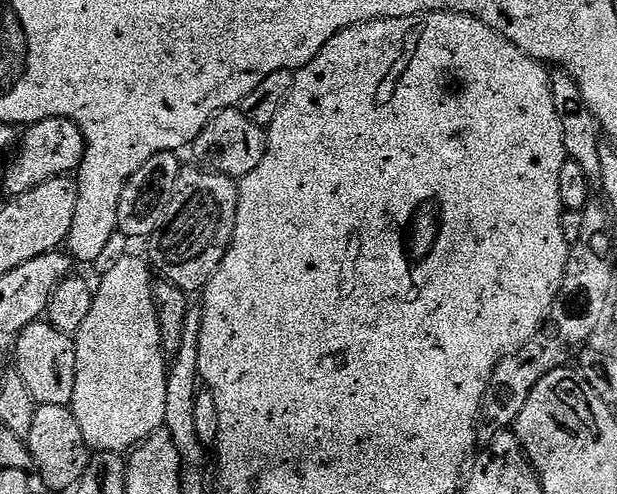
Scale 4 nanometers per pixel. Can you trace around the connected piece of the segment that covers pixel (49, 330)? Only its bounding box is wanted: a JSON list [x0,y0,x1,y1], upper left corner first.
[16,322,76,406]

